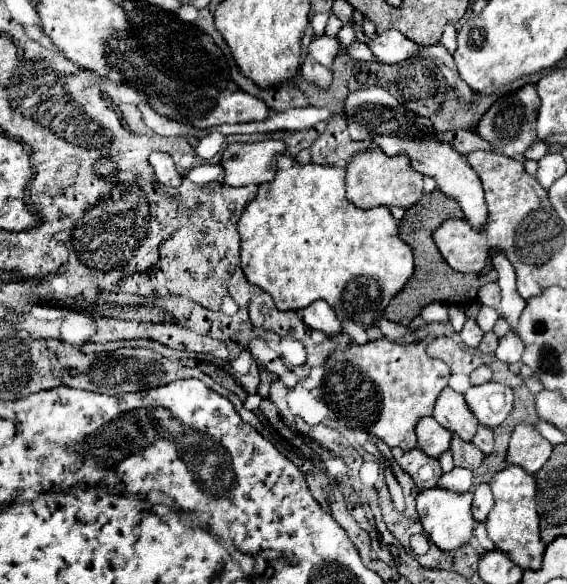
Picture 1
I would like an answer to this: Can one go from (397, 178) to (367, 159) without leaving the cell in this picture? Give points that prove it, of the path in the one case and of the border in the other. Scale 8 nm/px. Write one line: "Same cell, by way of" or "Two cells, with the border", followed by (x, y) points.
Same cell, by way of (379, 173)

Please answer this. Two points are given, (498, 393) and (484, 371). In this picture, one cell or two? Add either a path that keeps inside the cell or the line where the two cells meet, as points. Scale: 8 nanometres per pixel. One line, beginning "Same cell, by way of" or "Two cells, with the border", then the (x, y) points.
Two cells, with the border (472, 385), (485, 384), (486, 382), (488, 382)

